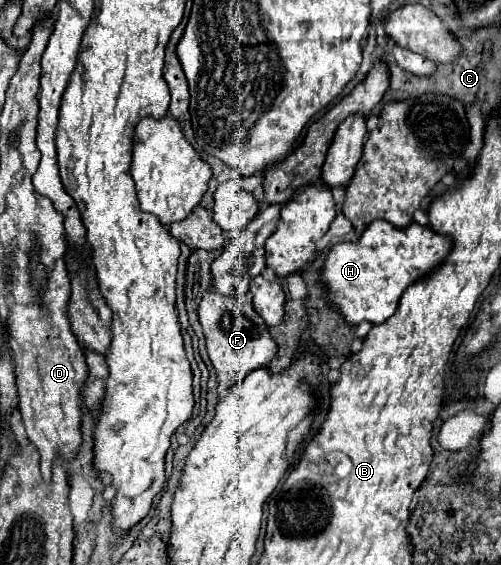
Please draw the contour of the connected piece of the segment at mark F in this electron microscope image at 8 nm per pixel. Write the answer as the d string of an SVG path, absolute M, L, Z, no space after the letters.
M207 291L199 303L199 321L203 327L209 359L217 371L217 381L221 387L231 389L251 371L269 367L277 353L277 343L271 337L269 327L247 299L219 297L217 293Z

